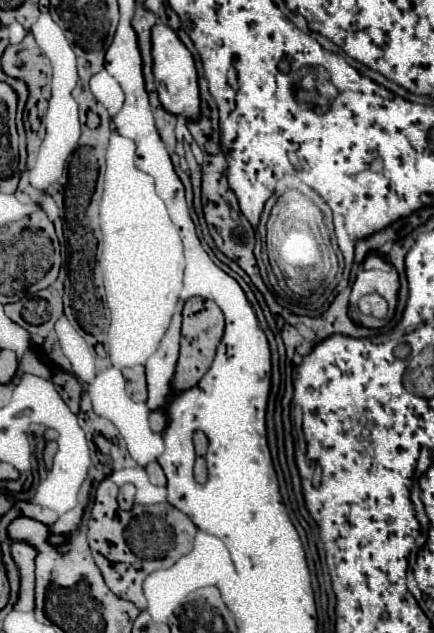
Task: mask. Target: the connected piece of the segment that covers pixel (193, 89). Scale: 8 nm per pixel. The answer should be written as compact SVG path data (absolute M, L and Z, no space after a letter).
M157 24L153 26L153 74L155 74L155 86L159 92L159 102L167 112L173 116L181 116L185 120L199 120L199 86L197 86L197 70L195 60L191 52L185 48L185 44L177 38L177 34L165 26Z

